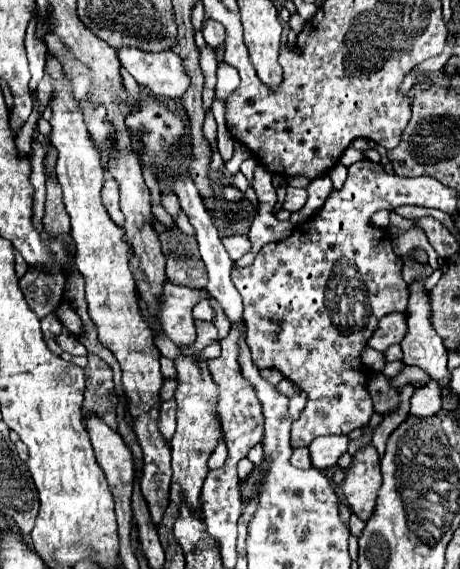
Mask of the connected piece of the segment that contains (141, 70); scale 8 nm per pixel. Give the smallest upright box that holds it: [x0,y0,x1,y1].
[117,47,189,99]

